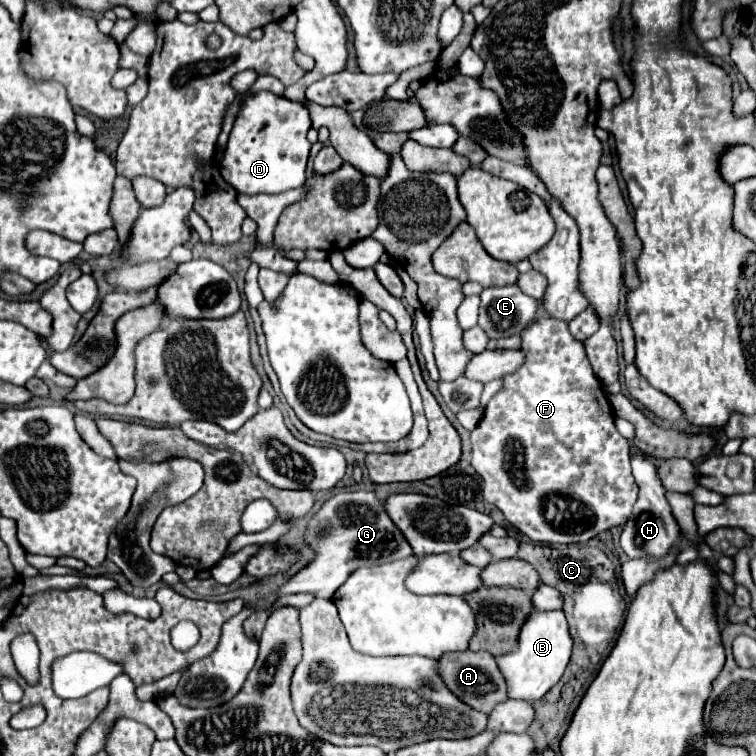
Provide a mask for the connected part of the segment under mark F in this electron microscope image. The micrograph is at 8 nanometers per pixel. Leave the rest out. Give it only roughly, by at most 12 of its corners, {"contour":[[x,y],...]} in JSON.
{"contour":[[568,324],[472,430],[484,500],[584,544],[636,504],[630,442]]}

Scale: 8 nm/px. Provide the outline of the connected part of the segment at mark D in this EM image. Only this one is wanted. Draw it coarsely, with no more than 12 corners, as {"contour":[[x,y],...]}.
{"contour":[[266,90],[236,116],[222,178],[238,192],[304,186],[310,112]]}

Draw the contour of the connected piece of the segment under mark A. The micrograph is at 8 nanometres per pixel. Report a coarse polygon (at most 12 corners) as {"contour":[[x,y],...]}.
{"contour":[[448,652],[440,676],[472,708],[490,714],[506,682],[488,652]]}

